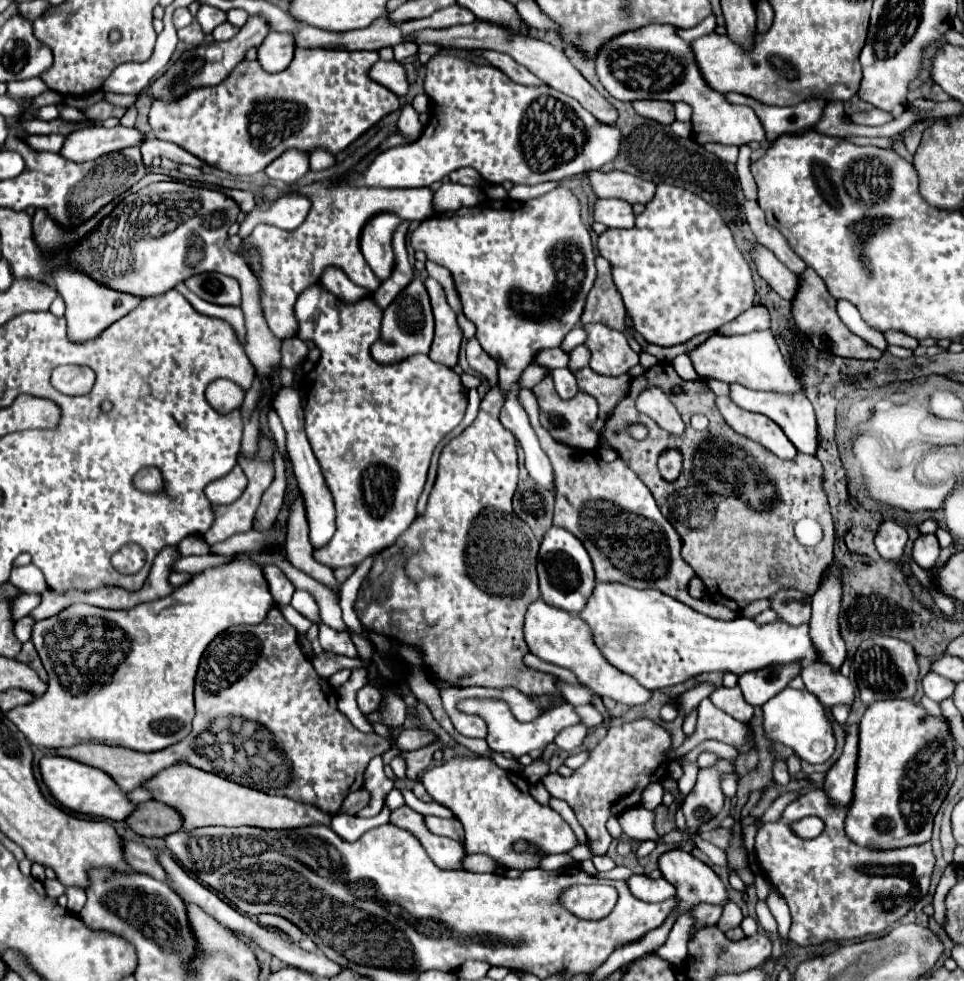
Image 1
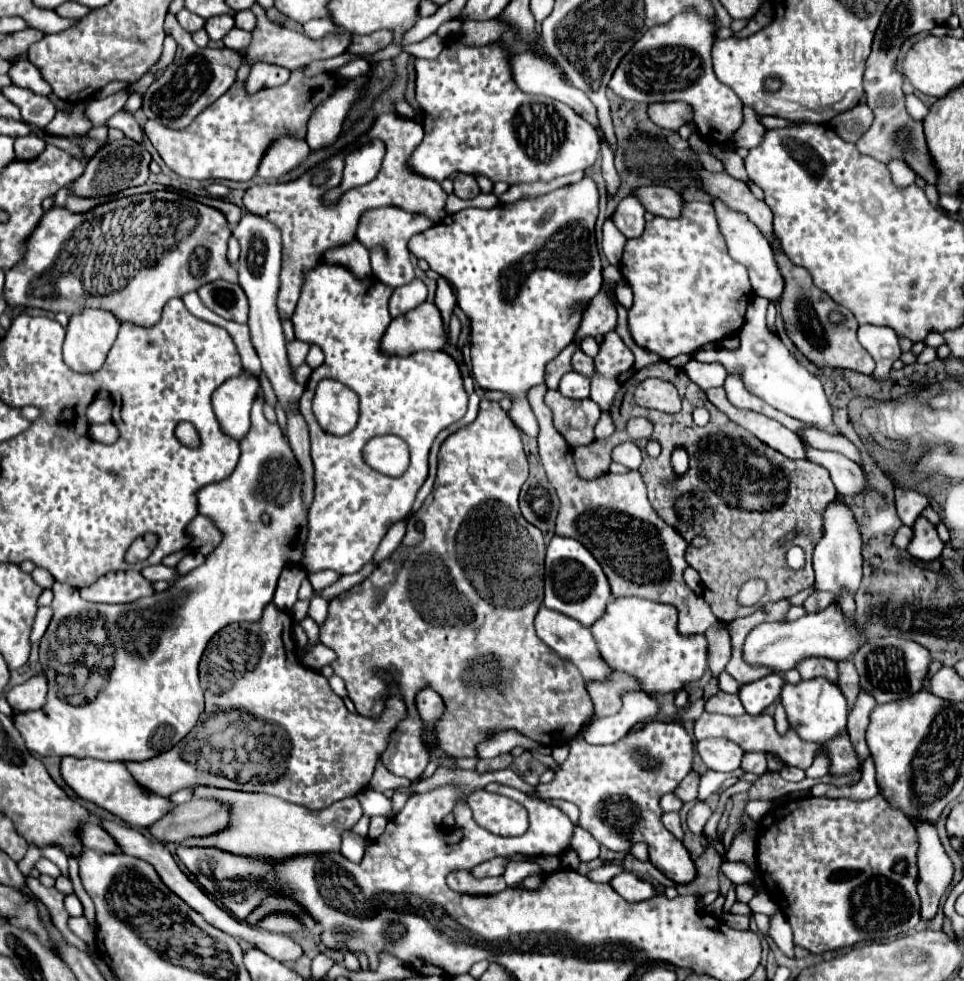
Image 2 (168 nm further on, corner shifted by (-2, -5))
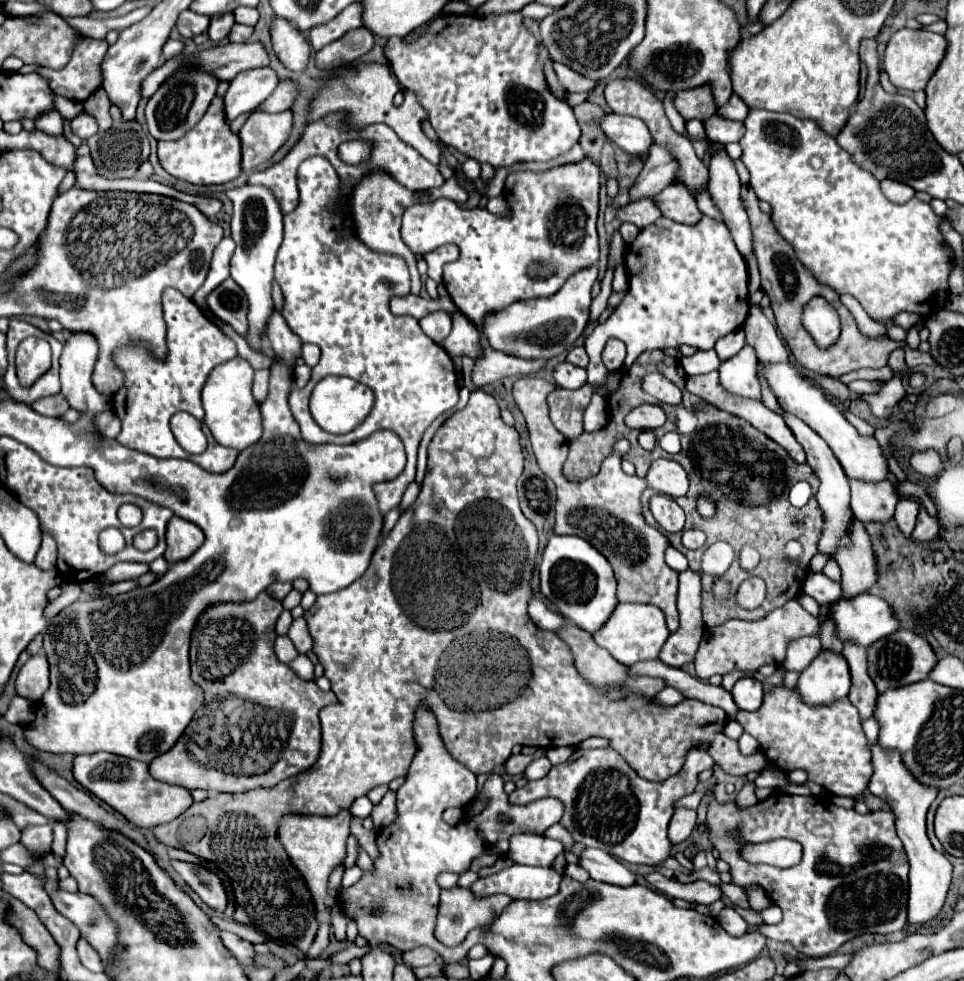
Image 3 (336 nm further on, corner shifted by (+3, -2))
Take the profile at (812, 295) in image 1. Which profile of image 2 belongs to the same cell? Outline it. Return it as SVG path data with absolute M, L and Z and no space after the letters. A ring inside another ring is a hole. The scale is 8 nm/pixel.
M779 238L773 240L773 246L775 246L773 256L775 256L779 272L783 276L783 282L785 282L783 294L779 298L781 316L783 316L783 322L785 322L785 332L791 338L791 342L797 346L797 350L819 368L847 368L847 370L853 370L853 372L859 372L859 374L873 374L875 362L873 362L871 354L867 354L867 350L857 340L857 320L855 320L855 316L851 316L851 312L837 306L825 292L815 288L811 274L805 268L795 266L785 256L785 252L781 250ZM831 310L843 312L847 316L847 320L839 326L831 324L827 320L827 312L831 312Z

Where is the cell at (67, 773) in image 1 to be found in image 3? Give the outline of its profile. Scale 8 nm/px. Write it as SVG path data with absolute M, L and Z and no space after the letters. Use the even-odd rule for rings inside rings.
M94 753L94 755L78 755L72 763L74 779L92 795L106 801L112 809L122 813L136 827L156 827L172 821L180 813L184 813L192 805L190 791L184 787L160 783L150 777L148 765L136 759L126 759L112 753Z

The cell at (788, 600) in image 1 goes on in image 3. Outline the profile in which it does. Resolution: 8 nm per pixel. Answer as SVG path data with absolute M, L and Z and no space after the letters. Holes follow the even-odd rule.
M808 573L802 591L818 601L820 607L828 607L830 603L842 597L842 589L836 581L830 581L824 573Z

